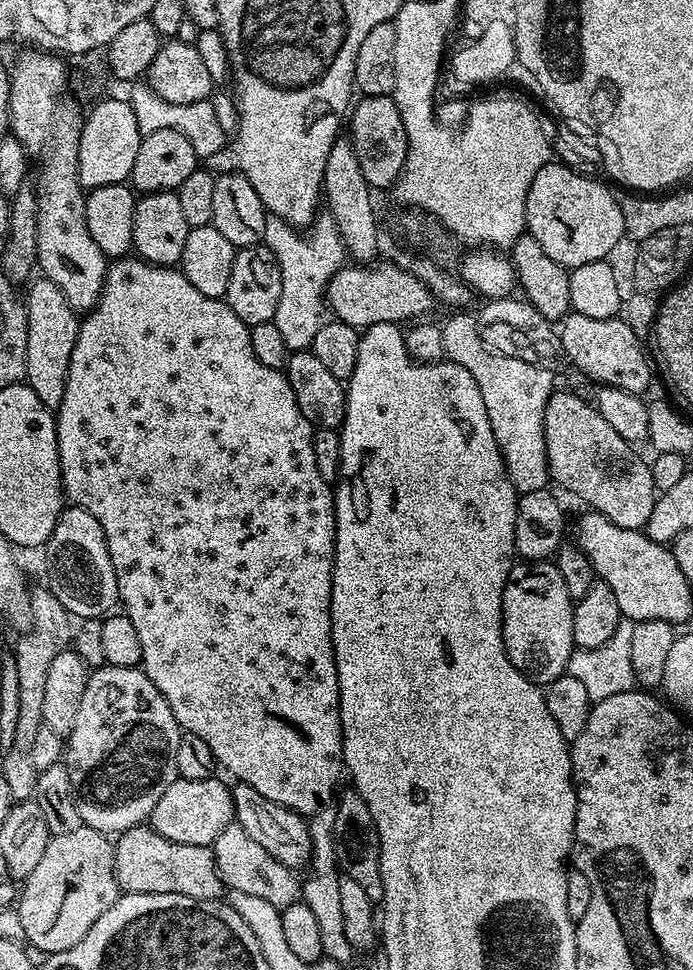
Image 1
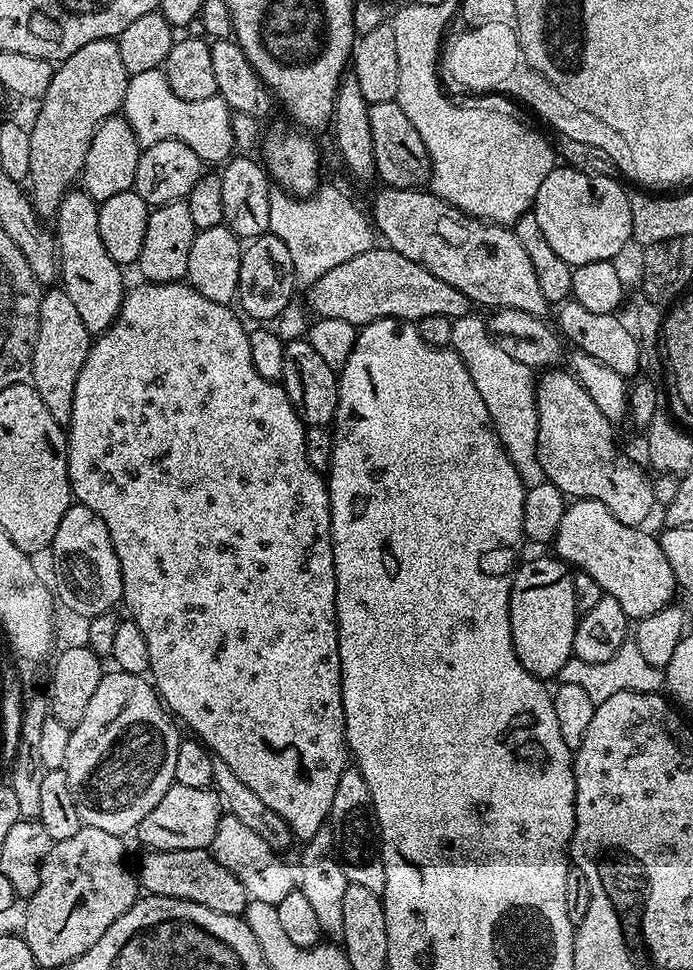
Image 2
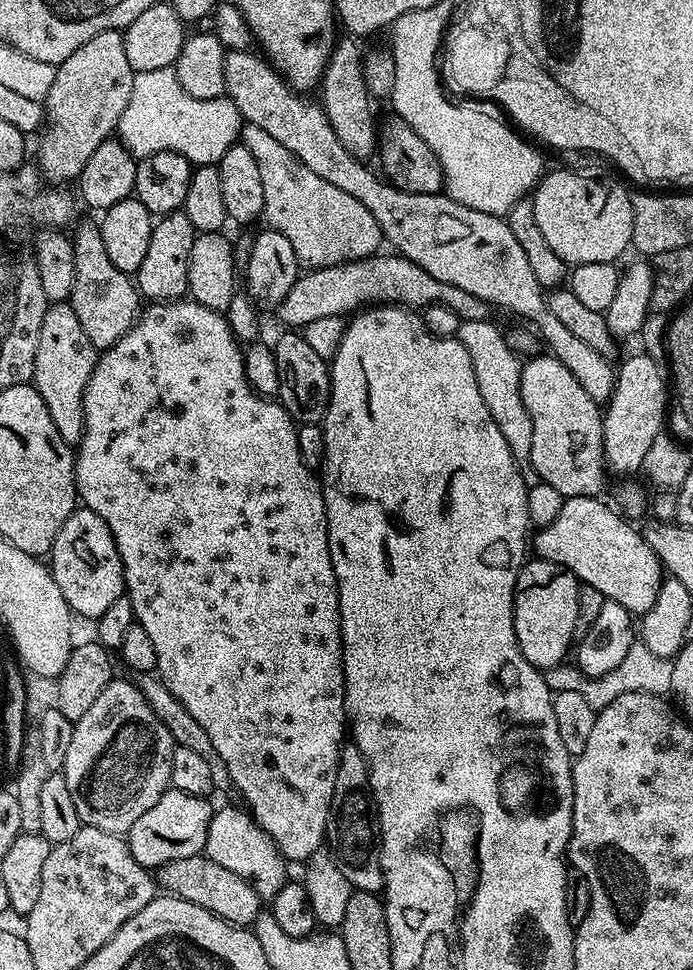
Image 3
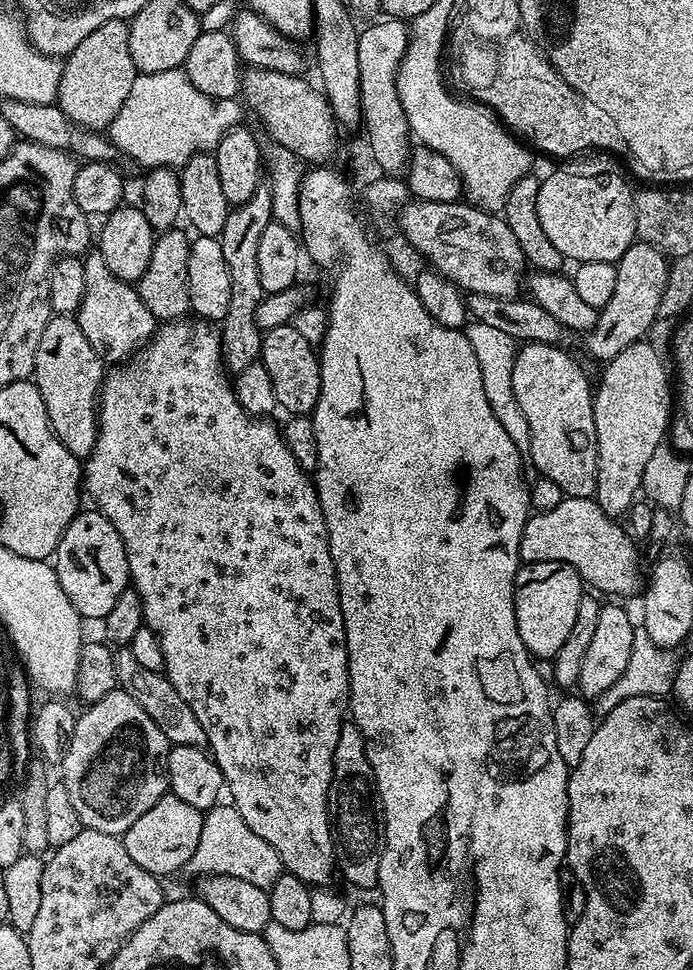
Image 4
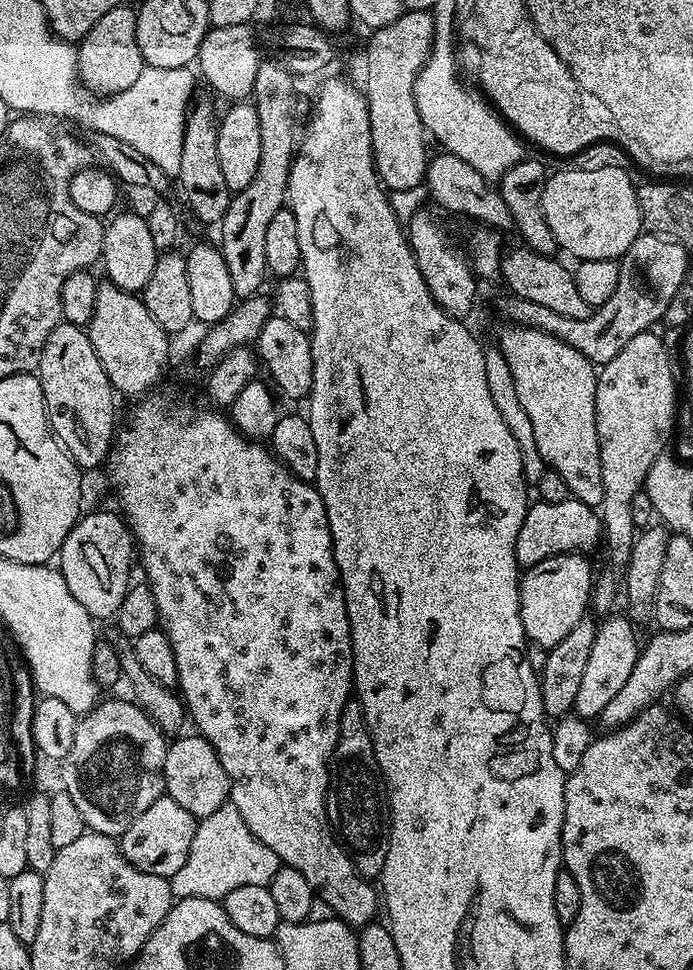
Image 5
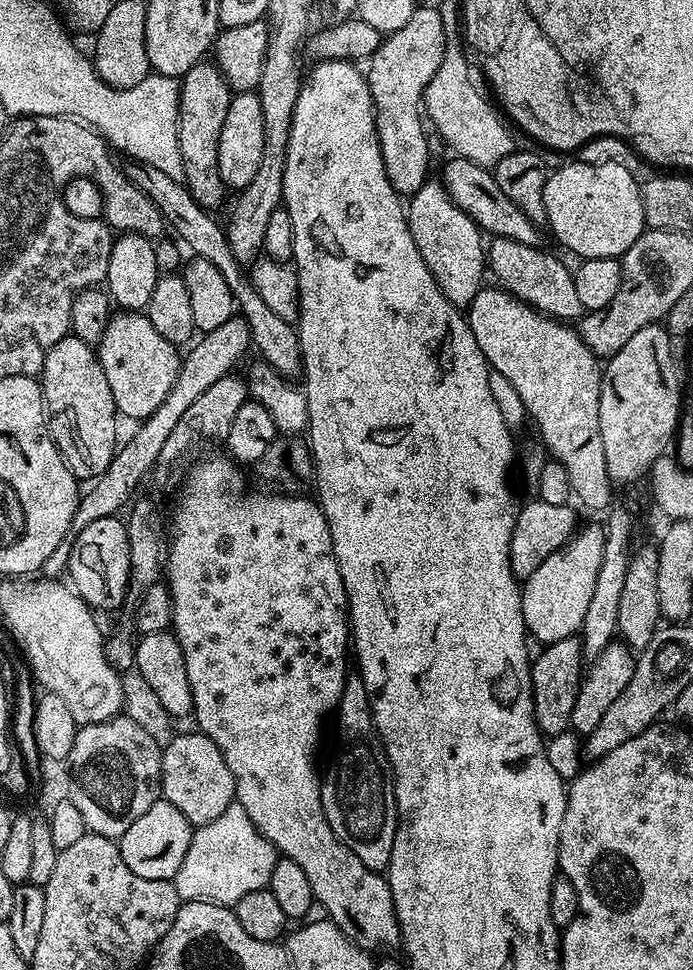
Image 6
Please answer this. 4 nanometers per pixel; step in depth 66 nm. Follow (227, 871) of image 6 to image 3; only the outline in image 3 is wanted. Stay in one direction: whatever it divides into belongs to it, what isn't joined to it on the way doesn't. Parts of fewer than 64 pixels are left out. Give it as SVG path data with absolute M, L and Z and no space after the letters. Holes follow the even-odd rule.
M217 807L213 811L203 855L218 862L218 866L238 874L238 878L246 878L246 882L254 886L261 898L271 898L278 894L278 890L282 890L289 879L288 872L284 869L286 861L276 849L275 842L256 825L251 812L240 808Z

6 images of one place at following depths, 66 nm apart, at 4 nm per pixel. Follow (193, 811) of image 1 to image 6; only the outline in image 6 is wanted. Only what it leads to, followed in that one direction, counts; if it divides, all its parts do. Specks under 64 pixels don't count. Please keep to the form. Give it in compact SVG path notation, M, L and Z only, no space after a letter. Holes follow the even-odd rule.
M163 798L156 800L154 806L142 814L142 818L137 818L130 825L130 830L118 837L122 862L126 862L138 878L175 881L182 858L186 858L186 850L190 850L193 831L193 824L186 814L182 814L182 810L178 810L178 806Z

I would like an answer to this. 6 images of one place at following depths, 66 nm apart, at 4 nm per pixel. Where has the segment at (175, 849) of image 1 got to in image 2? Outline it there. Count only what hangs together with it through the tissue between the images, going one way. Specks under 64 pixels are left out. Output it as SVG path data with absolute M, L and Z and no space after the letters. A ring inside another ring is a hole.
M206 848L198 850L166 850L165 852L143 853L138 867L138 883L147 895L178 898L186 902L198 902L202 906L210 906L210 910L218 910L218 914L230 914L243 917L244 908L250 899L248 891L212 857Z

